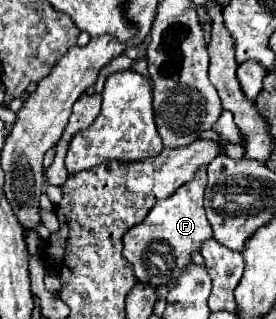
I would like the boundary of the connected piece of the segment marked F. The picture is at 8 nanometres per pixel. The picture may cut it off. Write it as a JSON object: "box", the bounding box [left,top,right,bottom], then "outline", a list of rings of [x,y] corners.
{"box":[122,168,210,288],"outline":[[[200,168],[192,182],[186,182],[176,194],[158,202],[144,222],[136,224],[124,234],[122,256],[134,270],[134,276],[140,284],[154,288],[174,284],[182,276],[182,270],[192,264],[192,254],[200,252],[202,242],[210,238],[210,222],[204,214],[204,188],[206,168]]]}

